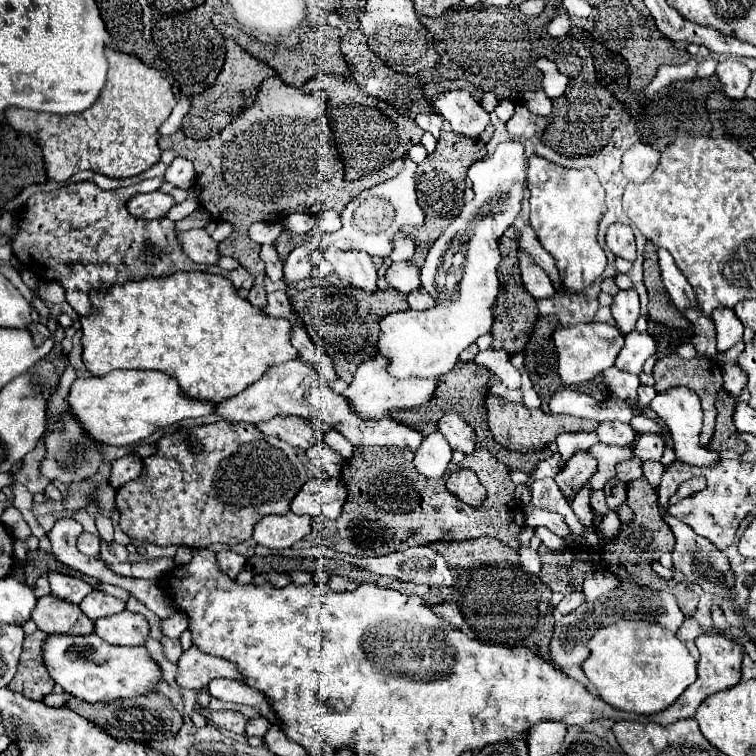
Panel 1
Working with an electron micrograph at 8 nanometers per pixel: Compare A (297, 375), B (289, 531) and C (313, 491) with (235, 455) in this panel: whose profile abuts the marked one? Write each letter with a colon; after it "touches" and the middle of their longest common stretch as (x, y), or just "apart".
A: touches (239, 421)
B: touches (266, 516)
C: touches (303, 485)

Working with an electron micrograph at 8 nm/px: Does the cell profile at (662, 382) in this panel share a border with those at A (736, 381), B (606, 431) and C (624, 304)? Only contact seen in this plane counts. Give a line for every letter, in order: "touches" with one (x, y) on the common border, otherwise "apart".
A: touches (722, 377)
B: apart
C: apart

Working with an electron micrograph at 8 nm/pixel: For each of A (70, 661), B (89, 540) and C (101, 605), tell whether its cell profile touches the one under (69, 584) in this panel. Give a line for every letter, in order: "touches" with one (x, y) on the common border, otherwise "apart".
A: apart
B: apart
C: touches (85, 596)

